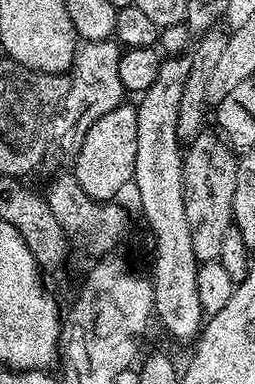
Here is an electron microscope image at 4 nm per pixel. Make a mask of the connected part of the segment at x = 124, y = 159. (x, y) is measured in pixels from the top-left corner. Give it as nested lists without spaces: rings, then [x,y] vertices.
[[[122,104],[111,108],[104,116],[99,116],[89,130],[84,131],[85,139],[77,150],[77,159],[71,166],[75,180],[79,180],[79,188],[87,192],[87,196],[95,202],[108,202],[116,199],[117,193],[133,181],[135,172],[135,136],[137,135],[137,107]]]

